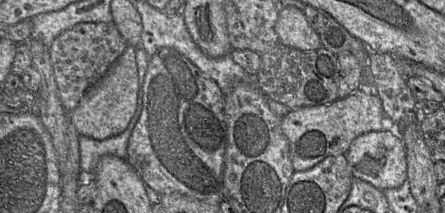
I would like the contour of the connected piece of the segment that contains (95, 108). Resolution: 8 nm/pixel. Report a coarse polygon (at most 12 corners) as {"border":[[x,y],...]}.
{"border":[[135,46],[68,113],[80,136],[122,133],[136,112]]}

